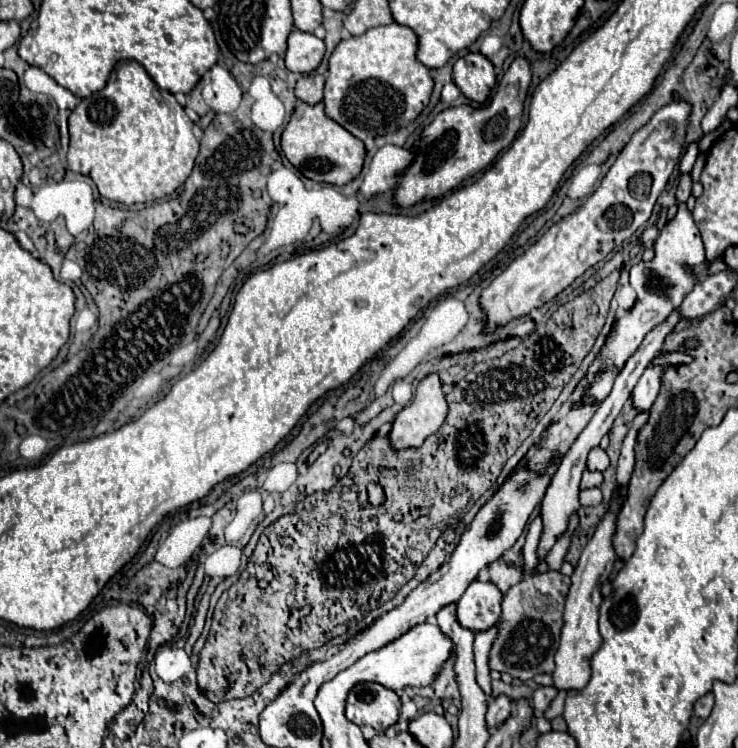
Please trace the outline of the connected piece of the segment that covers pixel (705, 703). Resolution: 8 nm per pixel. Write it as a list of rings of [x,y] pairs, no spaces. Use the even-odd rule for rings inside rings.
[[[711,692],[705,694],[705,696],[701,696],[701,698],[695,702],[695,712],[693,712],[693,714],[695,714],[697,718],[707,718],[707,716],[711,714],[713,702],[715,702],[715,698],[713,698]]]

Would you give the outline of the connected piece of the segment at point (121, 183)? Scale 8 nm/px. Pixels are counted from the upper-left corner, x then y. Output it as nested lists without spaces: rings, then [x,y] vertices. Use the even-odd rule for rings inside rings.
[[[135,60],[119,62],[111,72],[107,86],[95,92],[89,100],[81,100],[75,106],[68,119],[68,129],[71,134],[67,154],[69,168],[89,176],[103,198],[129,206],[137,202],[153,202],[175,192],[191,174],[199,154],[199,140],[193,134],[193,122],[185,110],[179,106],[173,94],[165,92],[163,96],[145,68]]]

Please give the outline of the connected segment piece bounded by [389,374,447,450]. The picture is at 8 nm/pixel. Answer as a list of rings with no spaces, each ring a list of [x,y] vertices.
[[[429,374],[427,378],[423,378],[417,384],[417,390],[415,390],[415,396],[413,396],[411,404],[405,406],[397,414],[397,418],[393,422],[393,428],[389,432],[391,448],[393,450],[405,450],[405,448],[417,448],[417,446],[421,446],[427,436],[435,434],[439,430],[439,426],[443,424],[445,416],[447,416],[447,404],[445,404],[445,396],[441,392],[439,376],[437,374]]]

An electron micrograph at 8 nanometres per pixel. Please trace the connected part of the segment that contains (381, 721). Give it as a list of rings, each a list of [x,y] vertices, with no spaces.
[[[361,682],[347,696],[345,716],[357,726],[371,726],[383,732],[397,722],[399,704],[401,700],[393,690],[377,682]]]

